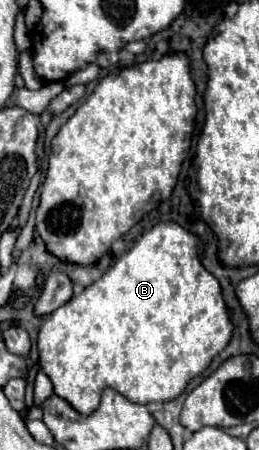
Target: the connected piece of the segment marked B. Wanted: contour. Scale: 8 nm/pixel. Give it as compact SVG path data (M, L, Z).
M169 220L169 222L159 222L157 226L153 226L149 232L145 232L137 242L135 246L123 254L97 282L93 282L91 286L83 288L81 294L75 294L67 304L63 304L61 308L57 308L55 312L51 312L47 316L47 320L43 322L41 330L39 330L39 340L37 340L37 346L39 346L39 362L41 362L41 370L49 376L49 380L53 382L53 390L57 396L61 396L63 400L67 400L77 412L81 414L89 414L93 412L97 406L99 406L99 398L101 398L101 392L103 388L111 386L113 390L117 390L121 396L125 396L127 400L131 402L137 402L137 404L149 404L149 402L165 402L165 400L173 400L177 398L187 382L191 378L195 378L197 374L201 374L209 362L213 360L215 354L219 354L231 340L233 336L233 322L229 318L229 308L225 304L225 298L223 298L223 292L221 292L221 284L219 280L201 264L199 260L199 246L201 246L201 238L189 230L185 230L183 226L179 226L177 222Z

